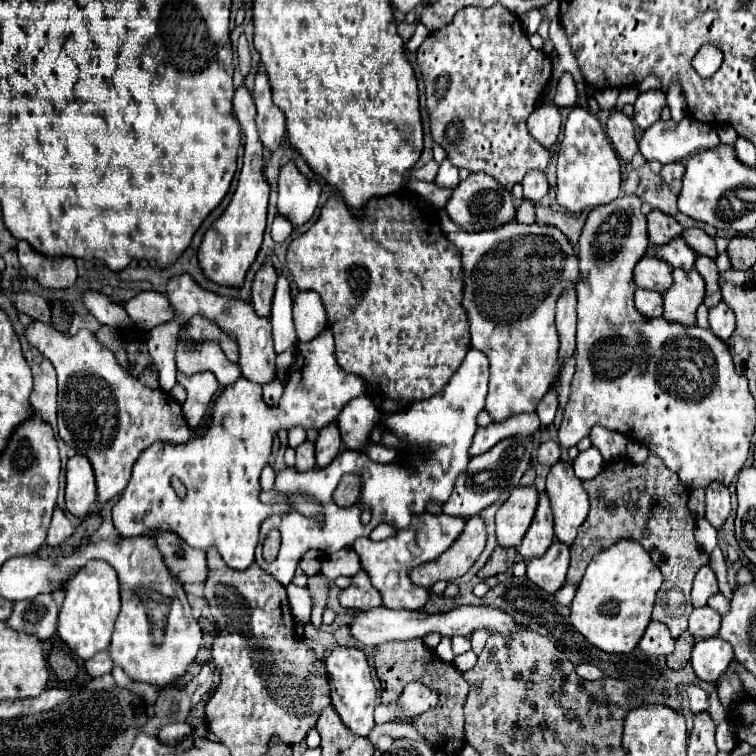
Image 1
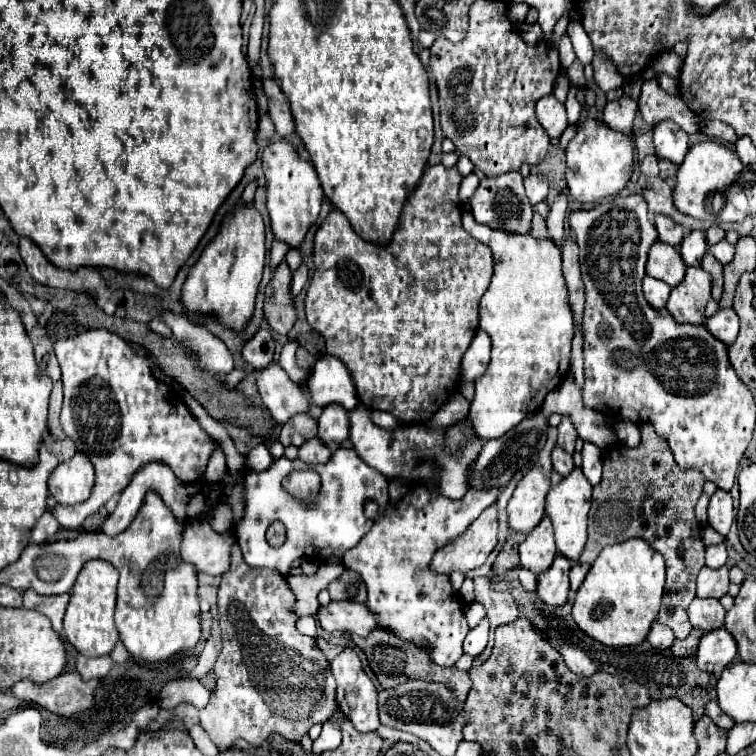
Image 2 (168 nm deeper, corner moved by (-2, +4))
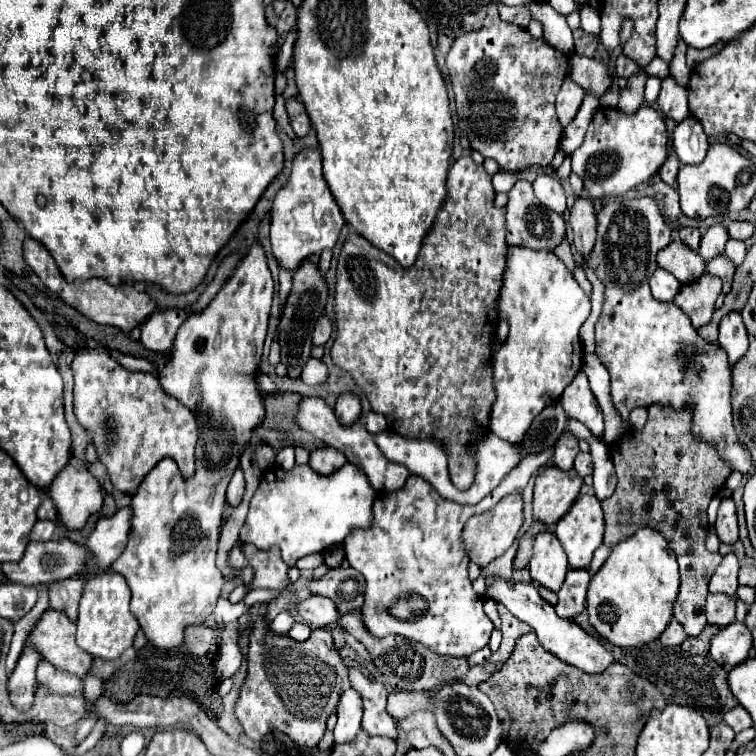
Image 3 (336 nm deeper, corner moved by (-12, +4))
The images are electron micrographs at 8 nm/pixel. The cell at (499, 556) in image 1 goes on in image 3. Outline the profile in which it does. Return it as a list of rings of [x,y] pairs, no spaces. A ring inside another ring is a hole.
[[[534,521],[534,525],[520,537],[520,547],[518,547],[518,553],[514,557],[514,569],[528,567],[528,561],[530,561],[532,549],[534,549],[534,537],[540,531],[546,531],[546,525],[542,521]]]

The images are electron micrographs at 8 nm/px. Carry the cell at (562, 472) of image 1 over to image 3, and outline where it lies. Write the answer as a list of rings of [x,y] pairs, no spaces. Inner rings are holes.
[[[580,495],[572,505],[572,509],[564,515],[564,519],[560,519],[554,525],[554,533],[568,555],[570,569],[588,569],[592,563],[594,551],[602,545],[602,537],[604,537],[604,513],[602,513],[600,501],[594,495]]]

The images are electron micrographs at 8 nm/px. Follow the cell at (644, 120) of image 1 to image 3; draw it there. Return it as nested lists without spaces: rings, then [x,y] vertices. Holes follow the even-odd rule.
[[[666,77],[662,81],[662,91],[658,97],[658,109],[662,111],[664,117],[674,119],[676,123],[684,121],[690,115],[686,87],[678,85],[672,77]]]

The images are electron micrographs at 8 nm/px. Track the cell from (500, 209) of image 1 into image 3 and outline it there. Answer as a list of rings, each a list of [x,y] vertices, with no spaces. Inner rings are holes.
[[[516,181],[516,185],[510,189],[510,199],[506,205],[506,241],[512,247],[530,247],[530,249],[546,249],[554,251],[566,233],[566,223],[562,215],[552,213],[552,209],[544,209],[540,201],[536,201],[532,183],[530,181]]]

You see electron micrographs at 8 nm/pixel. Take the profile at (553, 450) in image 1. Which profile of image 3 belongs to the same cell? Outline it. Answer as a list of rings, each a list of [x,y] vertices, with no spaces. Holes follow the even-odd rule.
[[[578,453],[576,461],[574,461],[574,469],[576,469],[582,477],[590,475],[590,473],[594,471],[594,465],[592,465],[592,455],[590,455],[590,453]]]

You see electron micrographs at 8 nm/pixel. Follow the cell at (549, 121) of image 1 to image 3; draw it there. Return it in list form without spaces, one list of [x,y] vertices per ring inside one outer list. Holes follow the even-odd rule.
[[[566,77],[556,99],[556,113],[562,127],[566,127],[578,113],[582,97],[584,97],[584,91],[580,89],[580,85],[576,85],[570,77]]]

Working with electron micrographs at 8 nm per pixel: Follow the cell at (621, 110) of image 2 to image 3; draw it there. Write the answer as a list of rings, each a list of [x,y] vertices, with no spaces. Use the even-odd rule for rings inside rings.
[[[638,71],[628,79],[628,85],[618,95],[618,109],[622,113],[632,113],[632,111],[636,113],[636,109],[644,103],[646,79],[648,79],[648,75],[644,71]]]

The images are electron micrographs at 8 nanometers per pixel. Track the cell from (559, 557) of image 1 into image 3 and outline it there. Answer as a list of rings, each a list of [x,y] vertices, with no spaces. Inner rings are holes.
[[[570,569],[562,589],[558,591],[556,613],[562,619],[576,619],[586,609],[586,589],[590,583],[590,573],[584,569]]]

